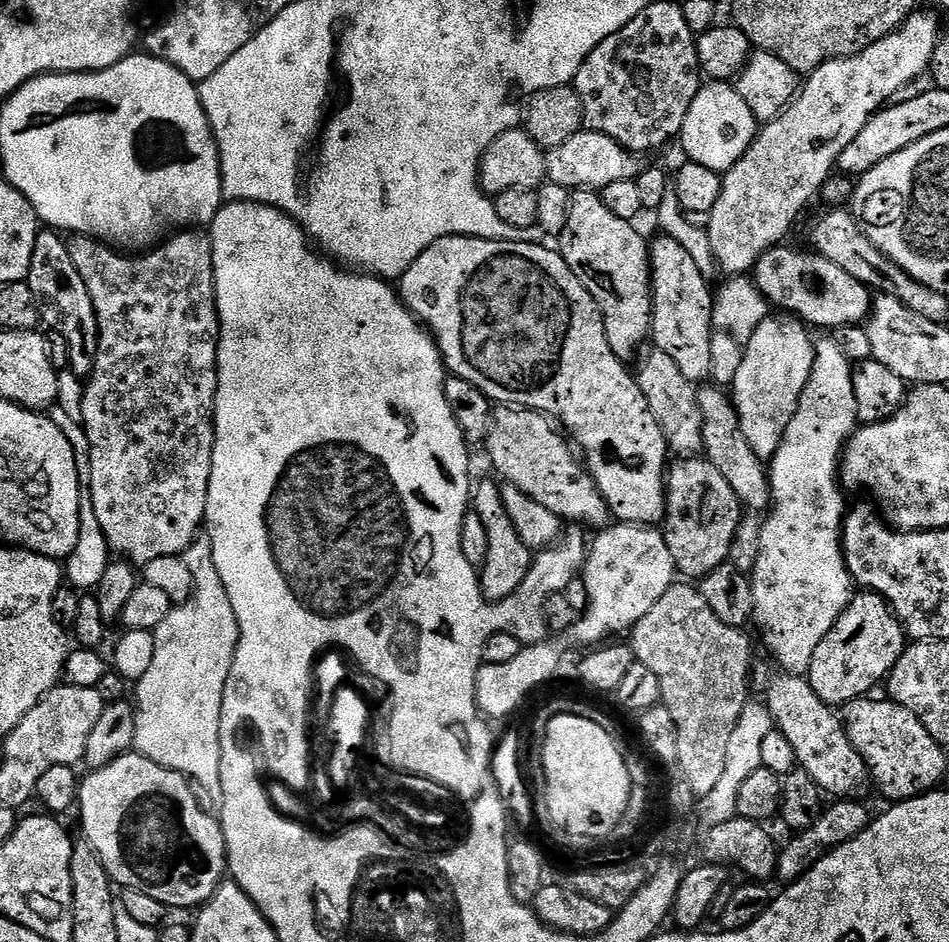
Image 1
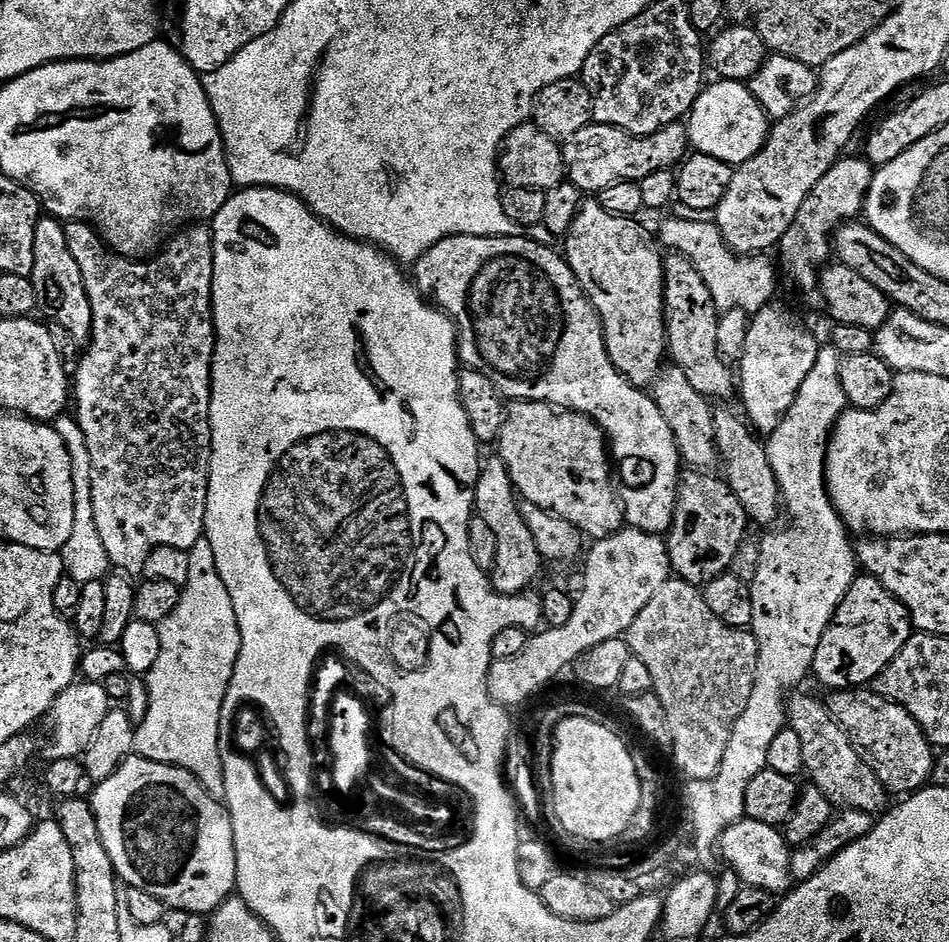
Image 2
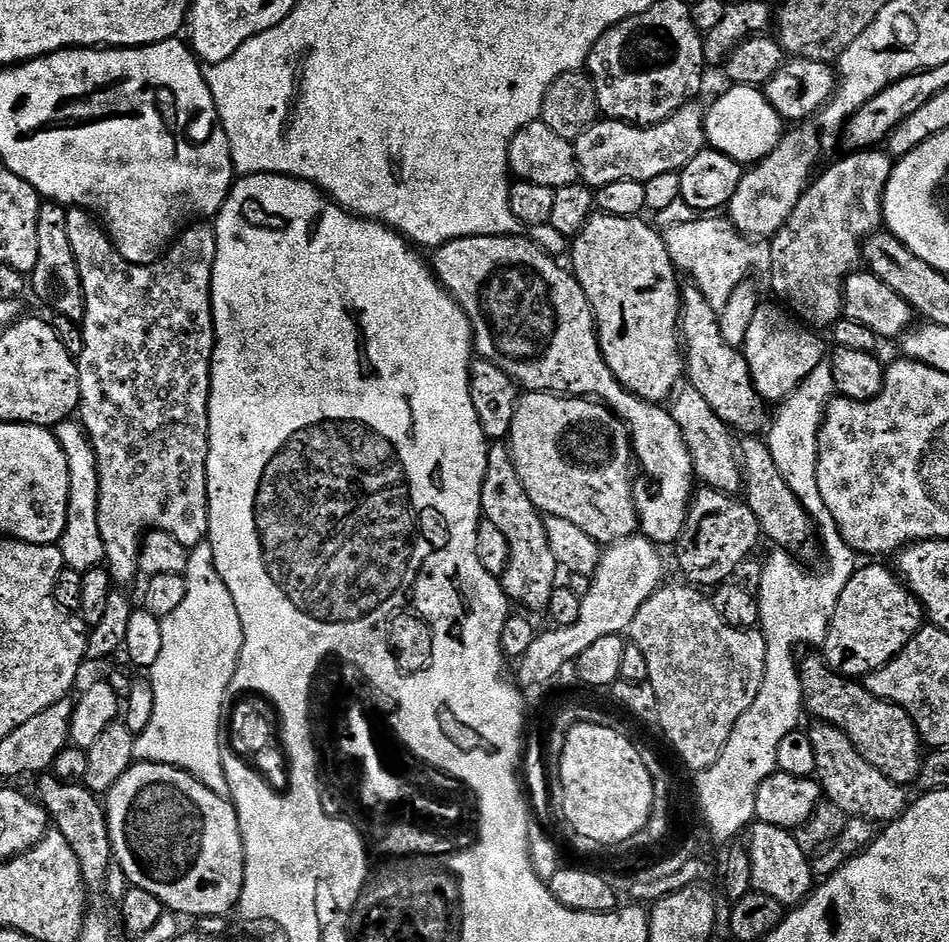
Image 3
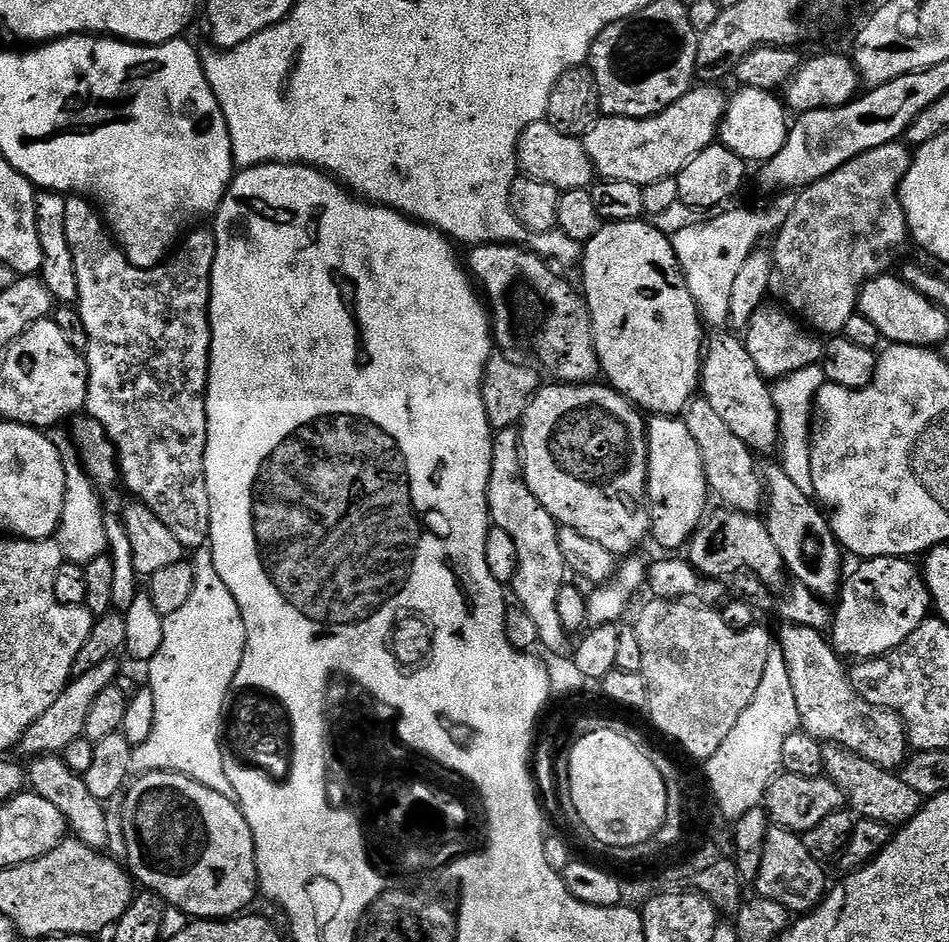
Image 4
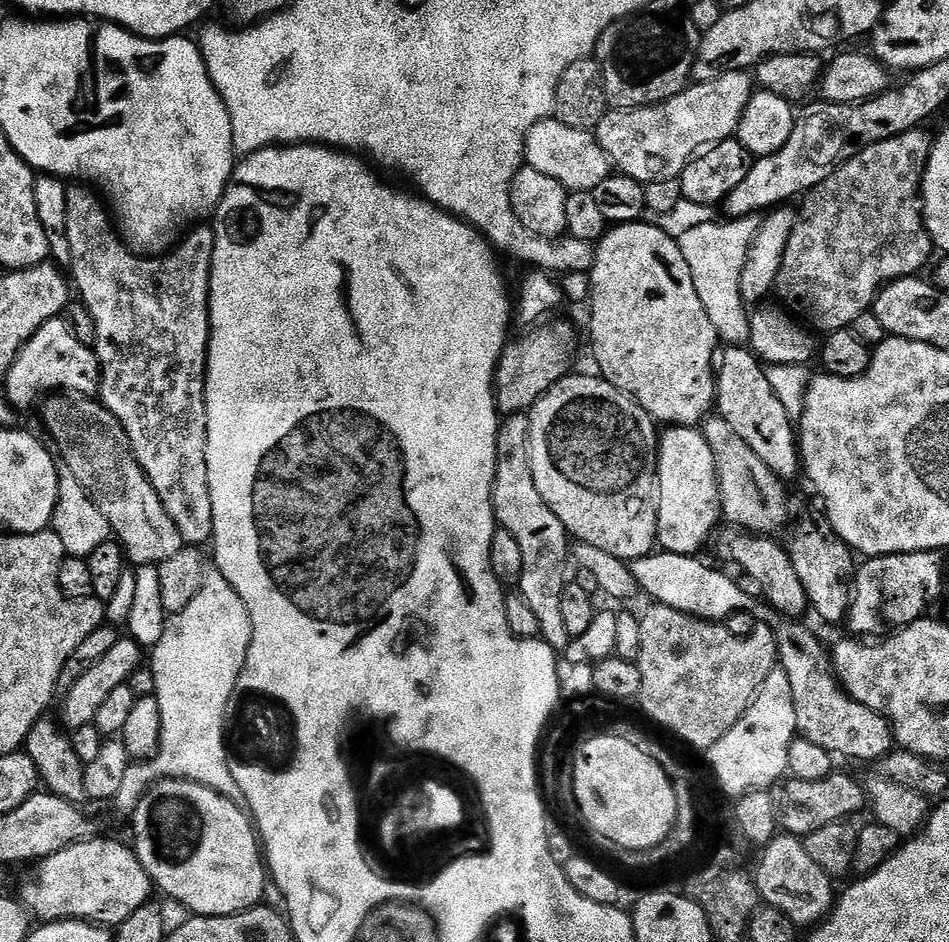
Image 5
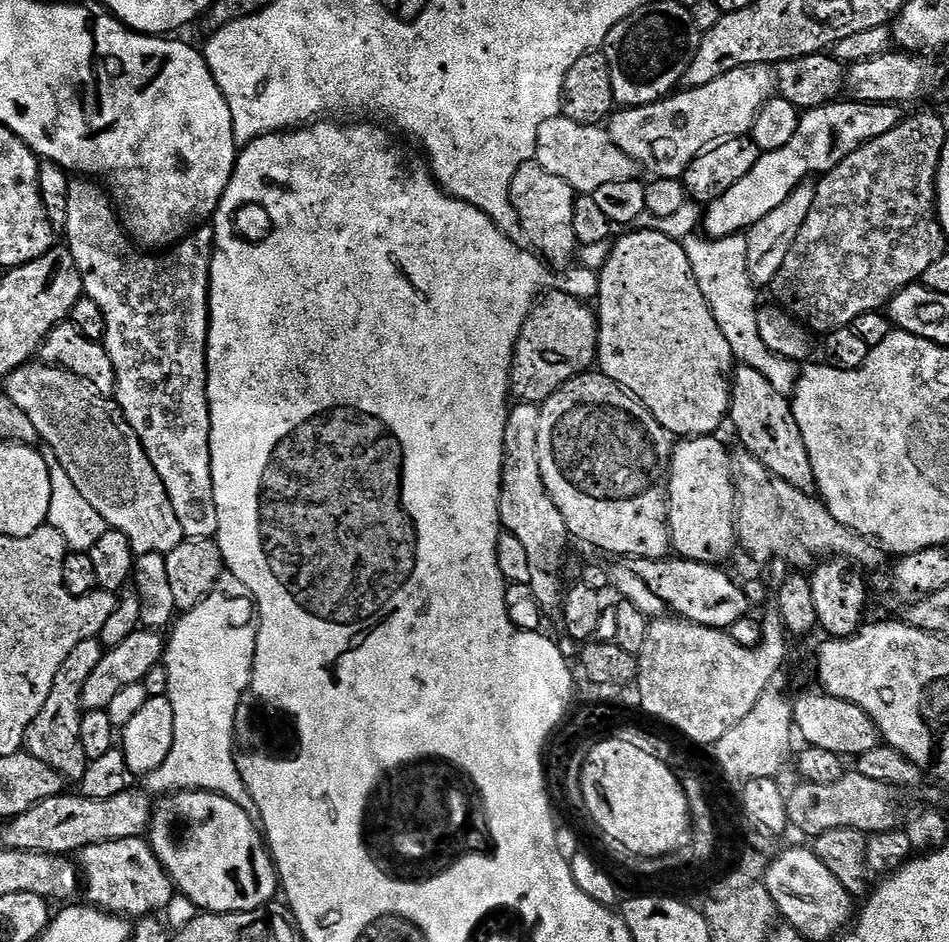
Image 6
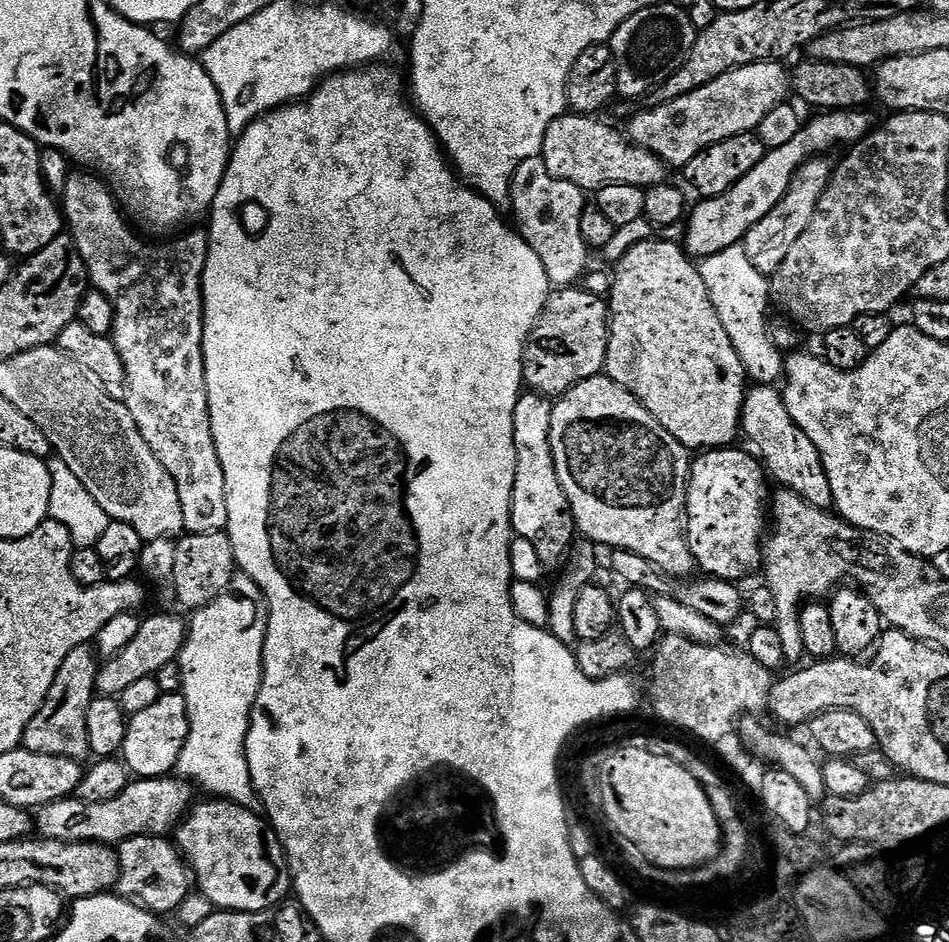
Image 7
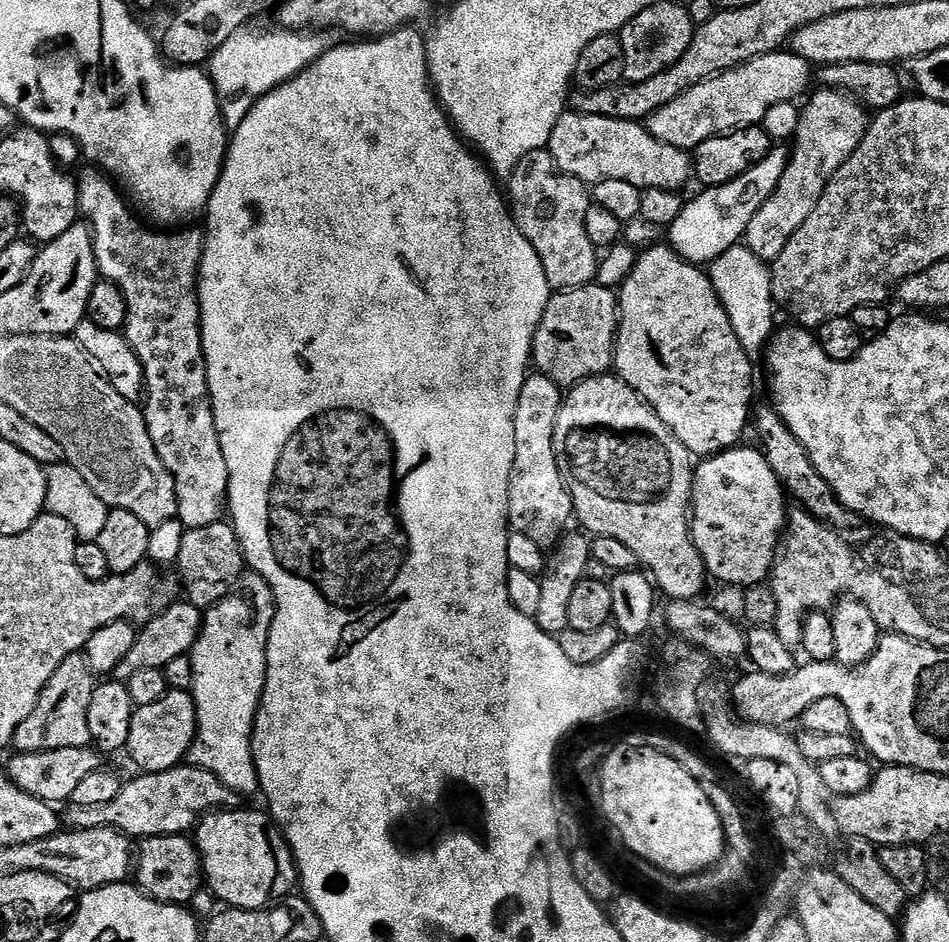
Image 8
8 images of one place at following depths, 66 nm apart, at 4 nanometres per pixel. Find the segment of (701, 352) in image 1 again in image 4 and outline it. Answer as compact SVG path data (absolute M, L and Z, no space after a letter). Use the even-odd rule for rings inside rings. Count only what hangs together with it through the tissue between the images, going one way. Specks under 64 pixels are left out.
M716 330L707 337L704 365L700 368L700 392L703 400L714 406L722 422L726 422L753 453L775 453L779 449L780 419L769 381L761 376L758 366L754 366L754 358L750 358L750 350L739 335Z

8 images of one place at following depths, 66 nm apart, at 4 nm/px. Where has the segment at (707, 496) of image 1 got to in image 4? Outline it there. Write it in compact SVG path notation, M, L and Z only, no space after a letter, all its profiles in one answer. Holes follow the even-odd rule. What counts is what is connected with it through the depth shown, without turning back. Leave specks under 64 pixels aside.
M721 507L719 511L709 511L688 541L688 563L693 564L701 576L709 580L723 581L731 578L739 568L748 567L758 574L765 589L782 587L784 576L786 580L784 559L782 554L778 554L778 546L774 546L774 538L770 538L767 523L759 515L750 512L733 512L726 507Z

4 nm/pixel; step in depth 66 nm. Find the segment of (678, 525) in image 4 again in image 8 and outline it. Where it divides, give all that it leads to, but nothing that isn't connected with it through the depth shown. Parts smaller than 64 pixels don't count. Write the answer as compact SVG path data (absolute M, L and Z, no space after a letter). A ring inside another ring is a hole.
M737 446L717 456L701 459L692 473L692 502L690 505L690 531L692 545L700 557L707 575L724 584L737 584L740 590L763 585L769 579L775 563L778 545L788 523L789 505L784 505L786 493L780 480L770 470L759 447Z

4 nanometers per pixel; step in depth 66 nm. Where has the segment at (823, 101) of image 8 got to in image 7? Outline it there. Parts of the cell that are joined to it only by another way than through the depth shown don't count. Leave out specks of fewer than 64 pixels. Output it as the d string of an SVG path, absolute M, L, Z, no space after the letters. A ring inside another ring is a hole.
M824 156L809 157L806 163L795 172L783 198L744 236L742 243L747 257L760 273L767 276L775 273L790 246L801 237L802 231L806 230L806 226L810 224L810 218L813 217L814 210L817 208L821 195L825 192L834 171L833 165L831 162L829 164L827 160L828 158Z

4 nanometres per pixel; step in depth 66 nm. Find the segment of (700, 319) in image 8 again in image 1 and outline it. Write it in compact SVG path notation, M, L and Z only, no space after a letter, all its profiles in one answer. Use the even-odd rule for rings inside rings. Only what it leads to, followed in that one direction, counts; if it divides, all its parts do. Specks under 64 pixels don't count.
M576 190L572 192L566 230L562 230L558 237L560 257L566 266L570 266L570 270L574 270L578 282L586 286L600 307L610 350L614 350L616 357L625 362L631 361L636 351L641 351L640 343L647 341L652 331L650 244L640 237L636 226L631 220L610 214L599 191Z

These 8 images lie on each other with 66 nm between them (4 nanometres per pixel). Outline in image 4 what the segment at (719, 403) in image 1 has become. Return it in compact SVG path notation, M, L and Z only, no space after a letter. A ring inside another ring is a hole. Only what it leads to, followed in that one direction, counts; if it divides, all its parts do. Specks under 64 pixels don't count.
M779 466L764 468L762 472L766 489L766 523L778 554L782 554L785 569L796 579L801 588L810 590L821 598L835 597L845 579L845 553L832 532L829 517L822 511L821 505L814 502L812 496L802 494L798 486L786 475L786 470Z

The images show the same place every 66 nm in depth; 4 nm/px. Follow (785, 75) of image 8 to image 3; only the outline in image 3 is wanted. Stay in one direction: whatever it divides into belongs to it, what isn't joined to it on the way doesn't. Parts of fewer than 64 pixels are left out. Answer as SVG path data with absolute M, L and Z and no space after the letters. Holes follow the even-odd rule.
M699 103L684 104L670 118L649 128L627 124L621 120L601 119L591 124L574 142L576 164L580 167L579 179L595 190L610 186L610 182L658 178L658 174L679 172L706 147L704 139L704 113Z

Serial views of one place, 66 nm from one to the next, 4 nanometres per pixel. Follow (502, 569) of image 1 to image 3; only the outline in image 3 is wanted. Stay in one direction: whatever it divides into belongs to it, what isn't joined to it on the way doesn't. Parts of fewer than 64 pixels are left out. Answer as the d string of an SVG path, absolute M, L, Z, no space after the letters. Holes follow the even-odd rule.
M496 442L488 449L480 510L483 519L494 522L494 526L506 534L506 542L510 546L508 568L502 577L505 597L511 603L513 600L514 603L529 608L524 609L529 613L543 613L550 602L550 594L558 587L558 565L554 550L550 550L550 538L546 538L544 516L534 506L534 502L530 502L530 494L526 494L526 486L522 486L522 478L518 478L512 450L507 443Z

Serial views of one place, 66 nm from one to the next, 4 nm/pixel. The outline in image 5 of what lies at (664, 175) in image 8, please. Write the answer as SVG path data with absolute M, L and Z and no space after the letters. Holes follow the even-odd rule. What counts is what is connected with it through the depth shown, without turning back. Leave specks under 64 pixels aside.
M549 118L540 120L528 132L524 158L527 167L554 178L569 192L590 192L610 174L610 161L606 150L596 140L591 131L571 128L560 120Z

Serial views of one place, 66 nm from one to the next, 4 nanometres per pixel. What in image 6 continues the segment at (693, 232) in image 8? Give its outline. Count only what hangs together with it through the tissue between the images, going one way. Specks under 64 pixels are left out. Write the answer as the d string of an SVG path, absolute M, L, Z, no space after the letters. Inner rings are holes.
M841 98L831 104L807 109L801 115L798 130L794 130L794 138L790 138L786 146L778 146L778 150L773 152L761 152L754 170L750 170L746 178L734 182L734 186L730 186L722 198L703 209L703 235L717 240L746 233L756 222L786 201L801 183L817 174L834 170L834 166L850 158L854 150L866 146L866 142L882 138L882 134L894 130L901 119L901 105L862 102L851 98Z

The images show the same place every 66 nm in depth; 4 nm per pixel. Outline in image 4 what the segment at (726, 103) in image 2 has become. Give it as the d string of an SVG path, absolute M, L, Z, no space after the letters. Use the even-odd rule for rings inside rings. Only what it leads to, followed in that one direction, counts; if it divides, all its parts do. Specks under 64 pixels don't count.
M741 87L739 91L736 97L733 95L729 99L724 122L718 133L719 143L734 150L734 154L738 154L745 162L773 160L788 141L789 109L782 103L779 95L745 87Z

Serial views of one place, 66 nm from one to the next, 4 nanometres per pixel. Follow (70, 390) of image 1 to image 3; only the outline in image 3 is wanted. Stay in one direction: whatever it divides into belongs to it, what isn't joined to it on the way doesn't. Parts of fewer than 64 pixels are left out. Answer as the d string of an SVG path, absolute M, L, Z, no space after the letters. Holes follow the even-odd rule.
M69 418L54 428L57 442L68 459L70 470L70 502L66 510L66 530L58 545L65 568L73 568L86 573L104 564L104 547L102 534L98 531L98 462L96 451L92 449L92 441L84 430L83 424Z

